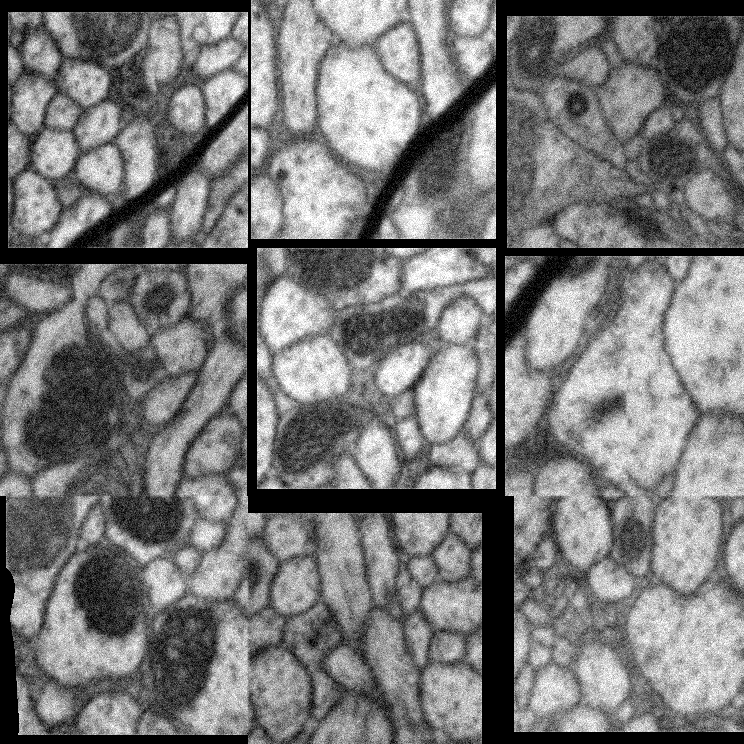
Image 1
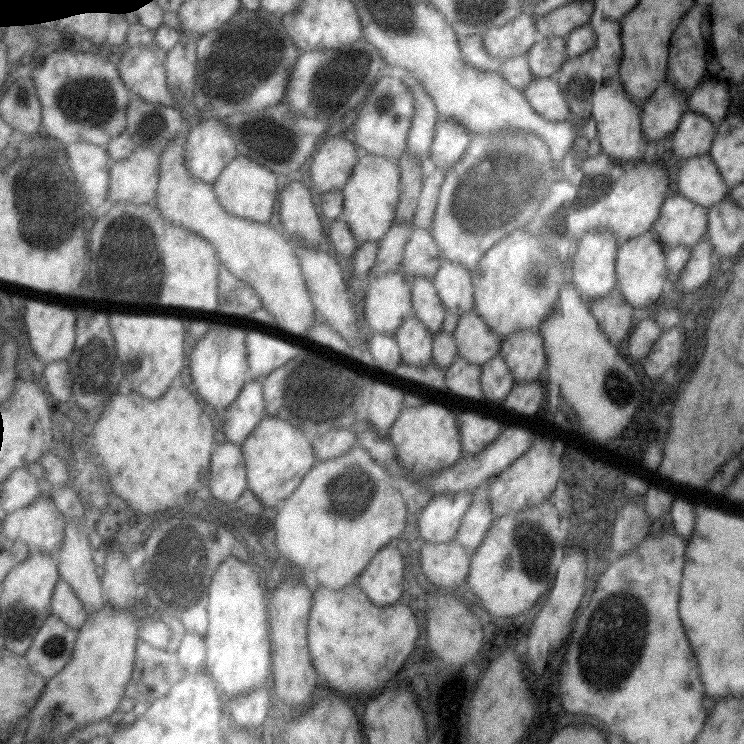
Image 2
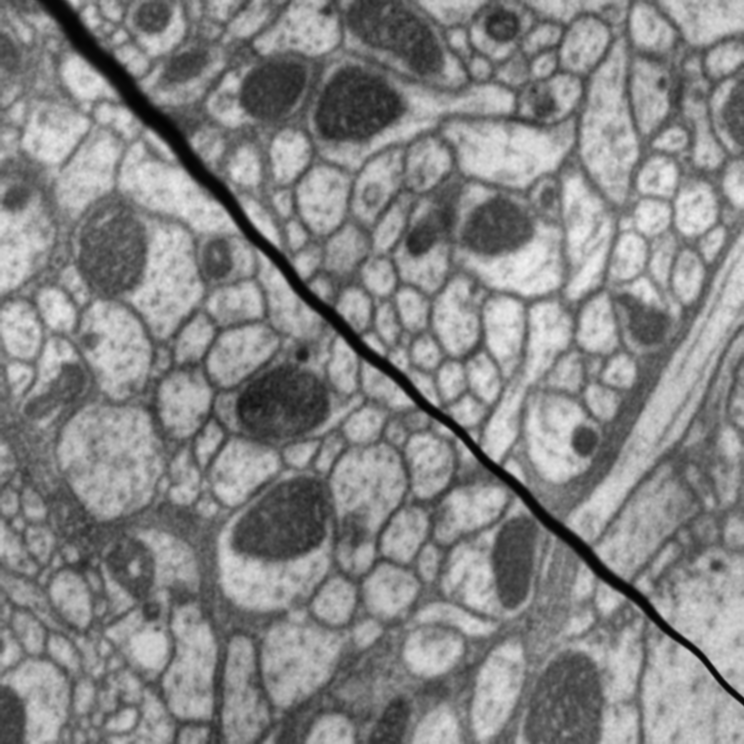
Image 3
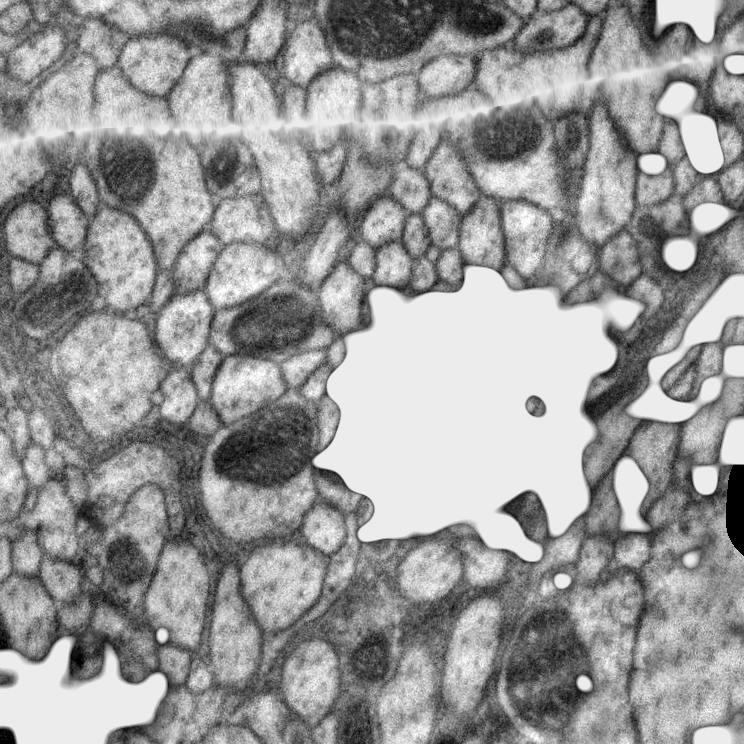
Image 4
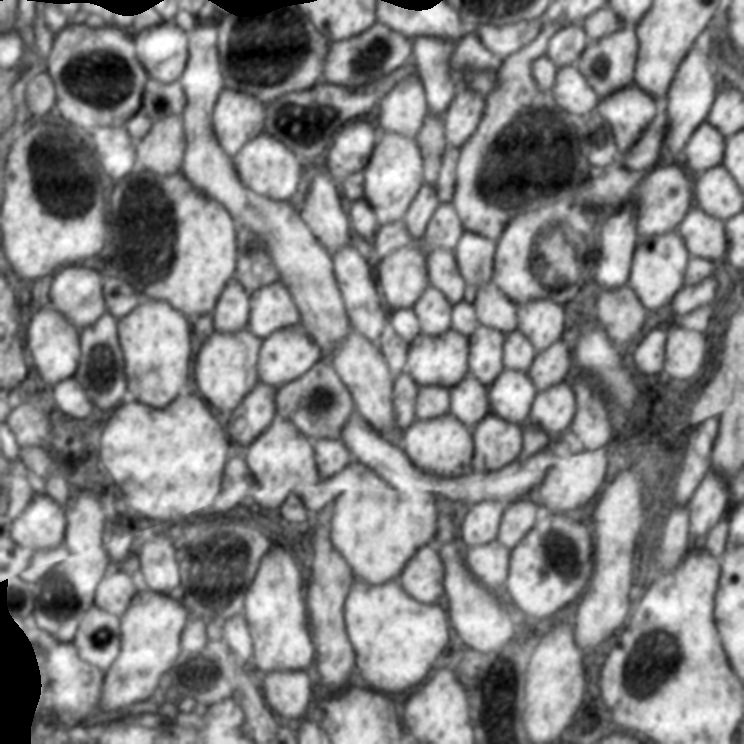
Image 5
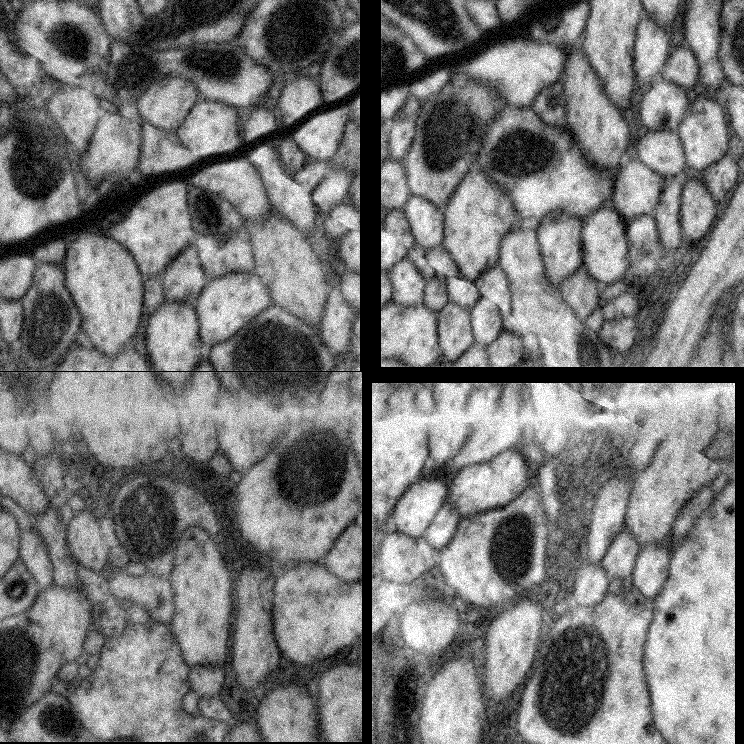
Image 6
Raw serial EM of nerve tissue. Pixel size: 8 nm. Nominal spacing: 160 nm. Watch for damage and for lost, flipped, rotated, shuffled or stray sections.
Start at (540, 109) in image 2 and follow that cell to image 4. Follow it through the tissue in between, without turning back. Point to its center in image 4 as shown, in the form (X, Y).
(381, 20)

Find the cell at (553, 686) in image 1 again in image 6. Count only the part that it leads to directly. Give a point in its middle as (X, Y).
(8, 474)

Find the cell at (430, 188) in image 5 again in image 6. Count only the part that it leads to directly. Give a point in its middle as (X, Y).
(334, 190)

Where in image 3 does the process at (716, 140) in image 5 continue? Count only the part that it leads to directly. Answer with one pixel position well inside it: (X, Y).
(659, 177)

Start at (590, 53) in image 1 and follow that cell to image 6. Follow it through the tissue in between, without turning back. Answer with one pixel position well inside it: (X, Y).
(32, 553)

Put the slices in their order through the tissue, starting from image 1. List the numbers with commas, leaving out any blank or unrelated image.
1, 5, 2, 6, 3, 4

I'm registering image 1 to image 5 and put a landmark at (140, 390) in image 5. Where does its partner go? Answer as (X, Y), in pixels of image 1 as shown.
(672, 579)

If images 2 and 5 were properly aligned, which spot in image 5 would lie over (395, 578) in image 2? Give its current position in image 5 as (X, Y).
(437, 584)

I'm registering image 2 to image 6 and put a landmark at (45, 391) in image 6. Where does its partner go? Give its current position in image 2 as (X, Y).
(93, 440)

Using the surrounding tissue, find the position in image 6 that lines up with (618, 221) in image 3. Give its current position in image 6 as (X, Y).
(626, 154)

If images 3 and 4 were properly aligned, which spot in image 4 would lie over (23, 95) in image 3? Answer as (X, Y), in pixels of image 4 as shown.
(13, 7)

